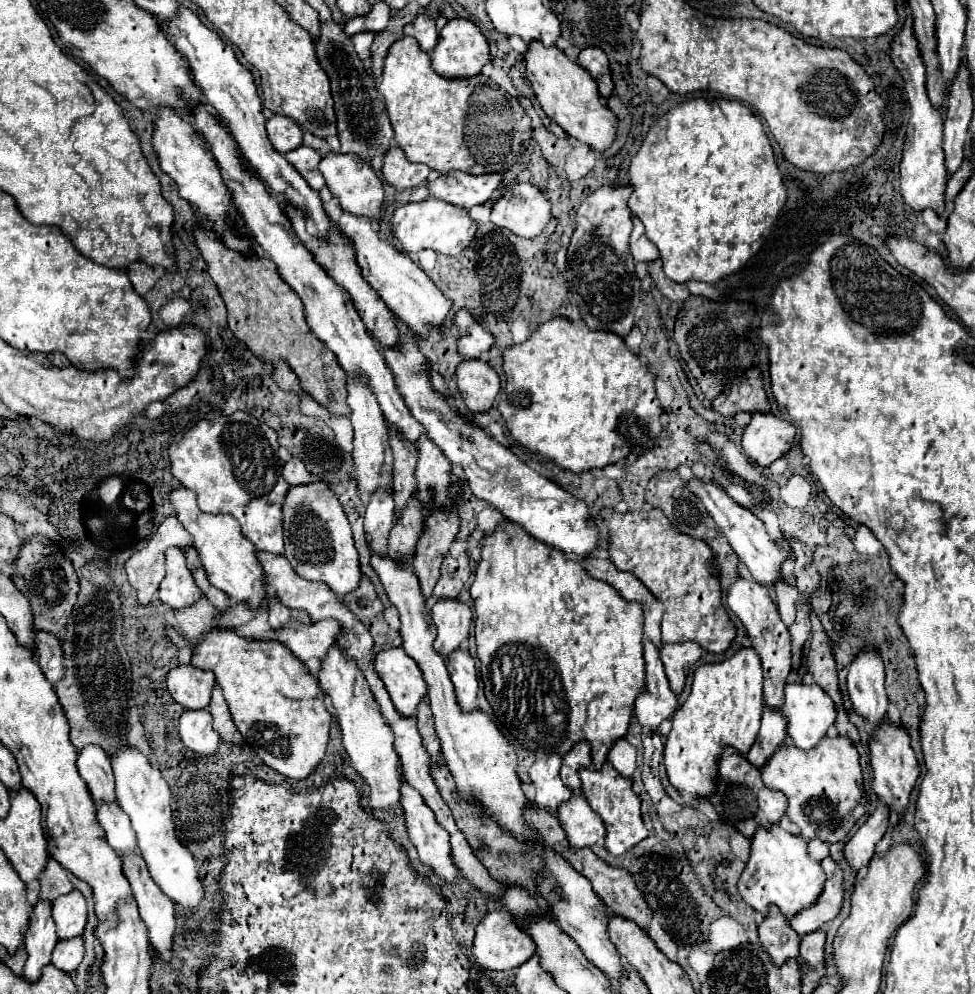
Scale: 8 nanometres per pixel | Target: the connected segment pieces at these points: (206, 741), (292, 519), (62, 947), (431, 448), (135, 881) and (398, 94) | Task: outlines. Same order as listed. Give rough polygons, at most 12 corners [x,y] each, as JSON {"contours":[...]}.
{"contours":[[[185,711],[179,737],[191,751],[219,747],[209,711]],[[299,457],[283,465],[285,559],[339,595],[361,579],[351,527]],[[83,937],[61,939],[51,963],[73,973],[81,963]],[[417,439],[417,499],[451,505],[449,459],[429,441]],[[123,855],[123,873],[149,929],[169,959],[175,933],[173,901],[151,879],[145,859]],[[405,35],[377,89],[439,173],[503,173],[531,119],[485,75],[437,75]]]}

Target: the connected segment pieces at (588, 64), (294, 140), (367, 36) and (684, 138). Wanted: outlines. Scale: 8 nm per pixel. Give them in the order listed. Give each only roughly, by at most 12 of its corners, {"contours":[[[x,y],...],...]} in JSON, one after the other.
{"contours":[[[597,47],[583,49],[577,61],[597,81],[599,95],[613,91],[609,61]],[[283,115],[267,119],[271,145],[287,153],[301,145],[299,125]],[[373,33],[353,35],[359,59],[369,59]],[[757,115],[653,121],[627,205],[665,275],[717,283],[787,201]]]}

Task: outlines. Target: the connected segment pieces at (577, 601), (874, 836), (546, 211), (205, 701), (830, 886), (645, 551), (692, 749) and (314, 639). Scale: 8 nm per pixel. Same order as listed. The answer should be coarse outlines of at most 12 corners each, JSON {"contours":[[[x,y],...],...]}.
{"contours":[[[513,523],[469,593],[485,697],[603,769],[645,689],[641,605]],[[889,809],[875,813],[845,843],[845,861],[861,873],[889,825]],[[515,183],[491,209],[491,223],[535,237],[551,203],[531,183]],[[191,665],[167,675],[173,701],[207,709],[215,675]],[[831,857],[821,861],[827,875],[819,899],[789,919],[807,935],[835,919],[843,903],[843,871]],[[603,509],[611,561],[665,607],[659,653],[679,695],[735,627],[705,541],[661,509]],[[753,647],[699,665],[665,769],[683,799],[715,791],[725,745],[747,753],[763,711]],[[333,619],[285,625],[263,637],[285,643],[297,659],[325,659],[343,635]]]}

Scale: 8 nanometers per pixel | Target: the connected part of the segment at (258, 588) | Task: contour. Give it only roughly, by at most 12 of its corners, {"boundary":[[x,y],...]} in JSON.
{"boundary":[[169,491],[211,585],[255,609],[265,597],[253,543],[231,515]]}

